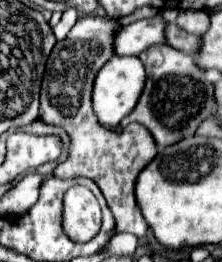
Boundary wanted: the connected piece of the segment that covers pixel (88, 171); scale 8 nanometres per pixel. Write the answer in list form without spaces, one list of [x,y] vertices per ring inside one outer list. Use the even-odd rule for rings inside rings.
[[[85,16],[77,20],[65,40],[55,44],[43,76],[39,118],[47,124],[61,126],[71,136],[69,158],[67,162],[59,164],[53,174],[59,178],[91,178],[101,188],[107,206],[113,212],[117,232],[131,232],[137,238],[143,238],[149,226],[145,224],[141,208],[135,200],[135,182],[141,170],[157,154],[157,144],[141,124],[129,124],[121,132],[97,124],[97,116],[93,116],[91,104],[93,80],[101,66],[113,56],[113,32],[117,32],[117,28],[121,28],[121,24],[117,24],[115,18]]]

